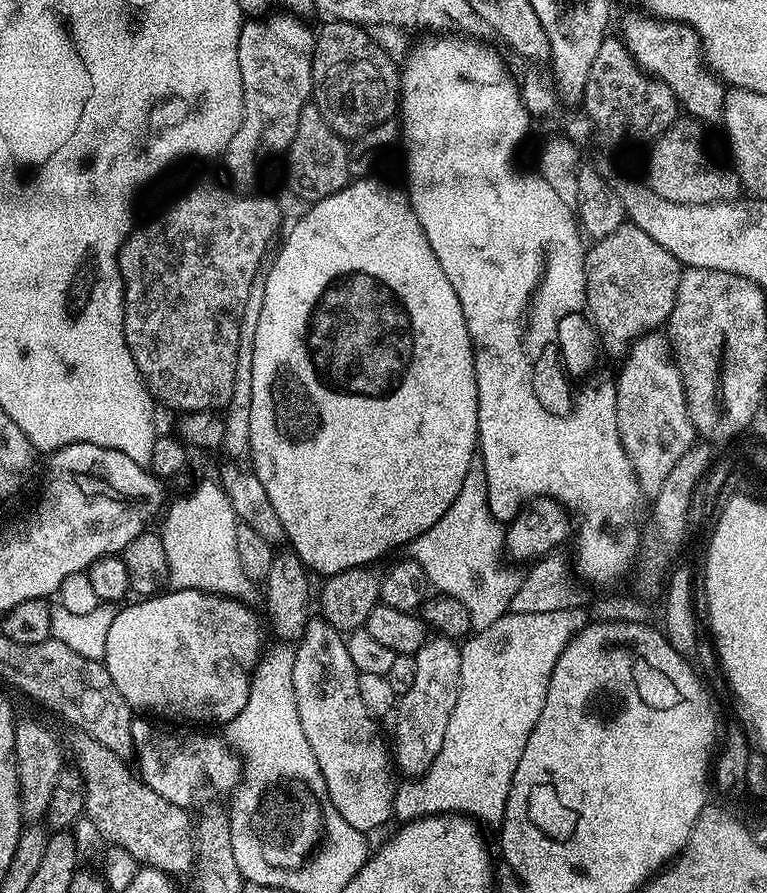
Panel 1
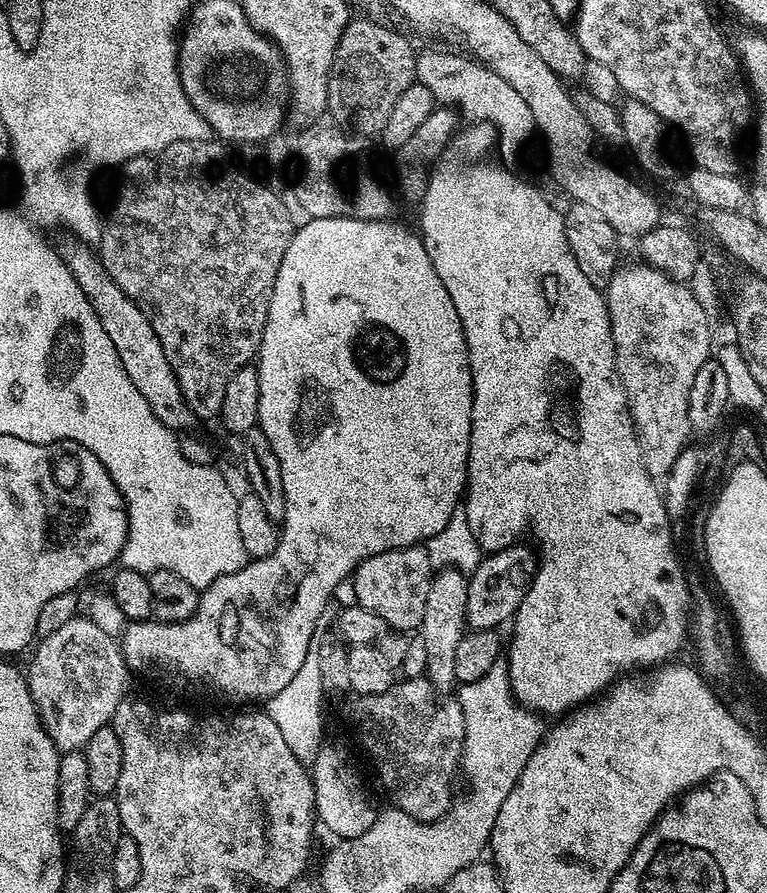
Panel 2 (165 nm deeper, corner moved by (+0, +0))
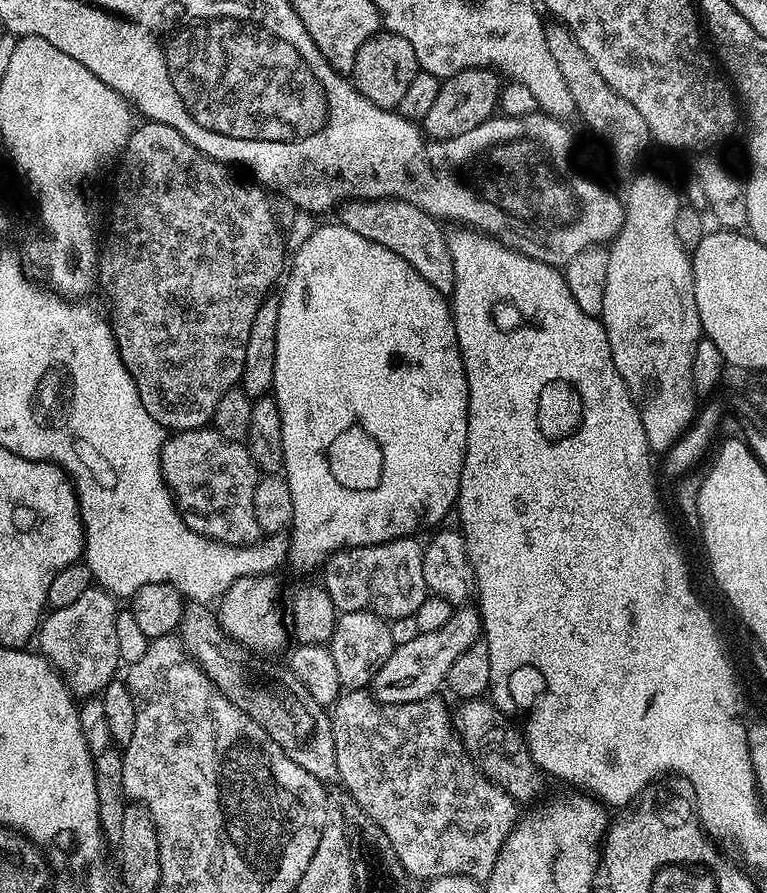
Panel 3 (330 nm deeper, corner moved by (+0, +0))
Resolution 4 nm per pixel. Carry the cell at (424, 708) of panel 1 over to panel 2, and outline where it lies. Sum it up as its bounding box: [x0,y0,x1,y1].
[418,568,468,694]

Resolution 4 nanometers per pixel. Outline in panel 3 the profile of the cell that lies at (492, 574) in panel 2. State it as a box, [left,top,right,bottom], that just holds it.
[371,606,481,704]

